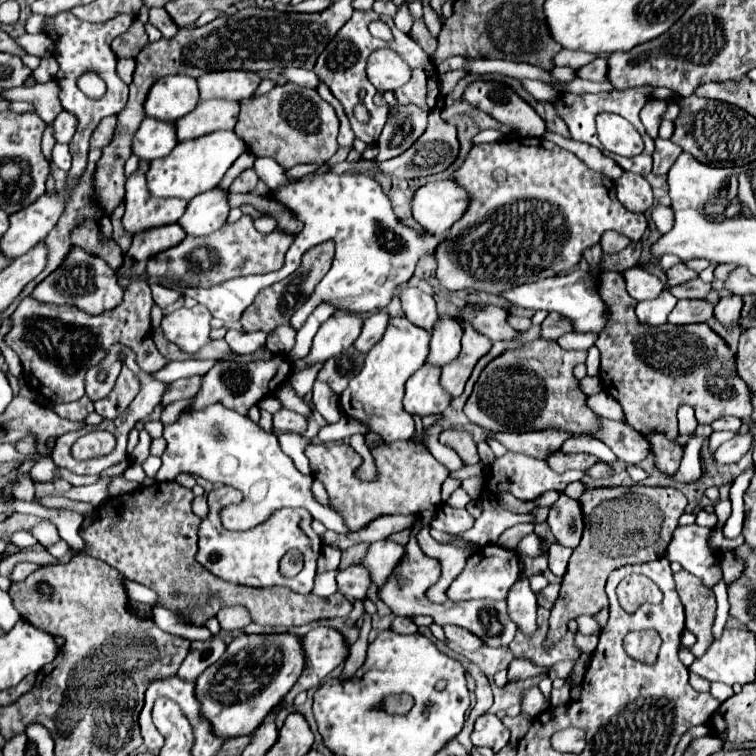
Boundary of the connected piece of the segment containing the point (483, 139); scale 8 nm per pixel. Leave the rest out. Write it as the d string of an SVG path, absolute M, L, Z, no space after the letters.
M492 129L483 130L473 138L473 144L478 145L480 143L495 142L501 140L502 138L503 136L499 131Z

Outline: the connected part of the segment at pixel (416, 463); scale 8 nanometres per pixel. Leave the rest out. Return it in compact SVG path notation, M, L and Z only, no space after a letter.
M409 440L385 442L373 450L379 470L379 480L373 484L359 482L353 476L363 458L349 444L311 444L305 454L311 462L313 478L321 480L329 494L329 506L343 516L349 530L359 530L383 514L421 514L423 510L437 508L441 504L441 484L449 476L449 470L439 464L425 446Z

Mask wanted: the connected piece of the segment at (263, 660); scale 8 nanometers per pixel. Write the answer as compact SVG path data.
M243 634L233 638L225 654L205 672L199 674L199 678L195 680L195 698L199 700L199 710L203 712L203 718L211 724L211 732L215 732L215 736L223 736L223 740L249 736L263 722L267 712L283 700L291 684L297 682L301 670L303 670L301 638L293 634L271 634L271 636Z

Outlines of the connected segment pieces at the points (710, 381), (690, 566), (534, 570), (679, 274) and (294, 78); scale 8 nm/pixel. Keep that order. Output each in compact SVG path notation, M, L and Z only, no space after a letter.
M603 272L597 286L601 298L609 306L609 322L605 330L597 338L597 348L601 352L601 382L603 390L619 400L625 410L625 420L635 430L647 432L663 432L669 440L673 438L673 430L677 428L677 408L681 404L689 404L695 408L695 416L699 424L711 424L719 416L737 416L745 422L751 420L751 390L739 376L735 374L735 354L729 344L707 324L687 324L687 326L645 326L639 324L635 316L637 300L631 298L625 290L625 280L621 272Z
M679 526L667 546L665 558L669 562L679 562L687 572L699 576L705 586L713 586L721 580L719 556L707 546L709 528L701 526Z
M523 558L521 560L521 566L523 566L523 576L531 578L535 574L543 574L547 570L547 558Z
M679 262L677 266L669 268L669 270L665 272L665 276L667 276L667 284L669 284L669 286L679 286L679 284L683 284L683 282L687 282L687 280L697 278L697 272L689 270L683 262Z
M287 68L287 70L283 70L283 76L295 84L303 84L303 86L311 86L311 88L317 88L317 84L319 84L319 78L315 76L315 72L309 72L309 70Z

